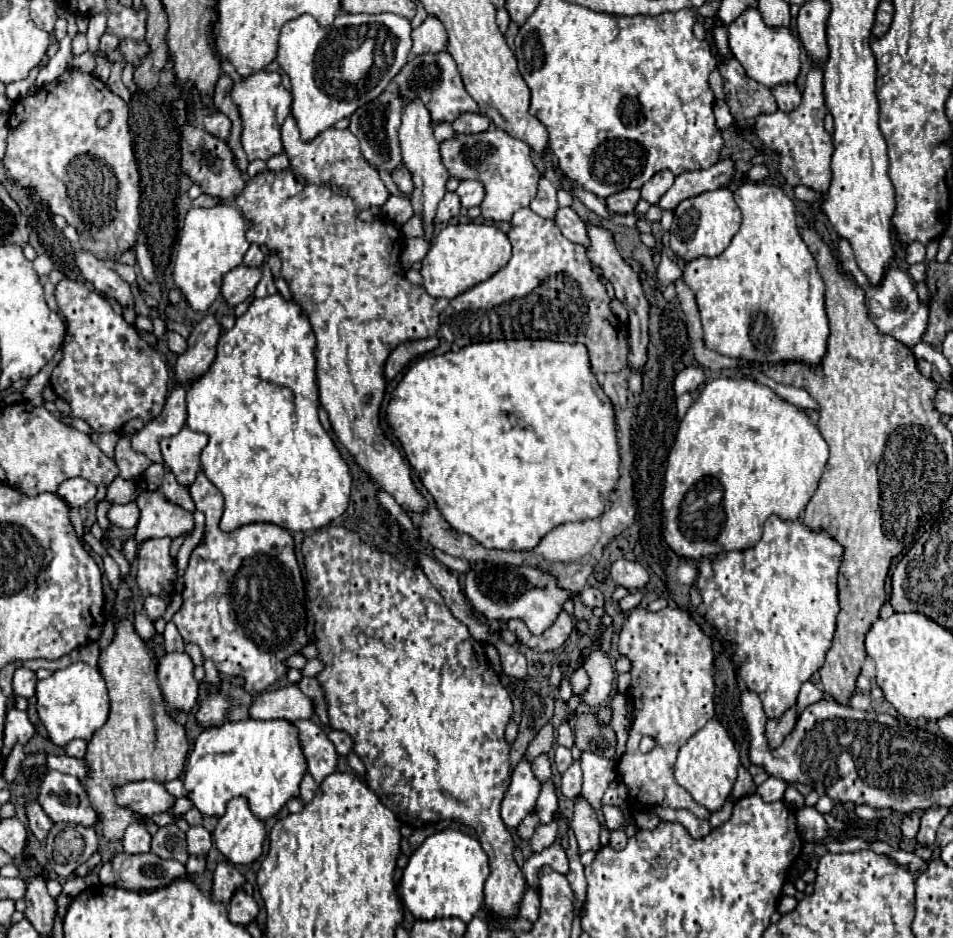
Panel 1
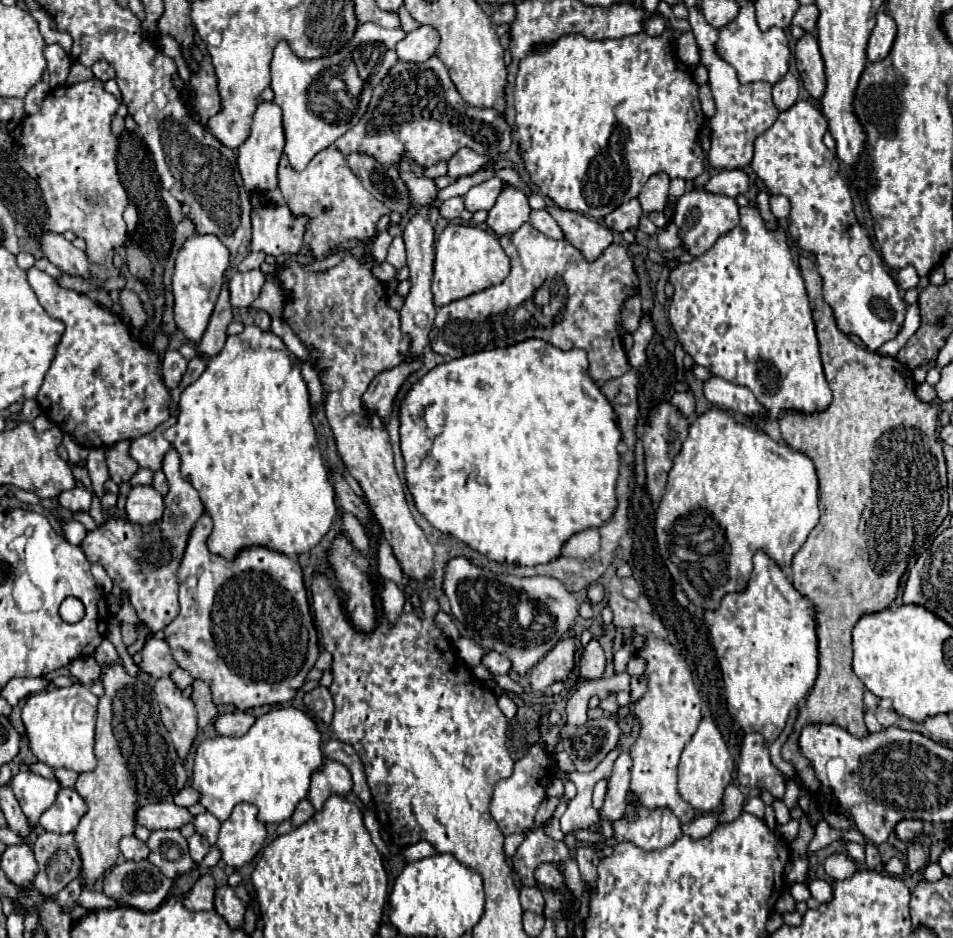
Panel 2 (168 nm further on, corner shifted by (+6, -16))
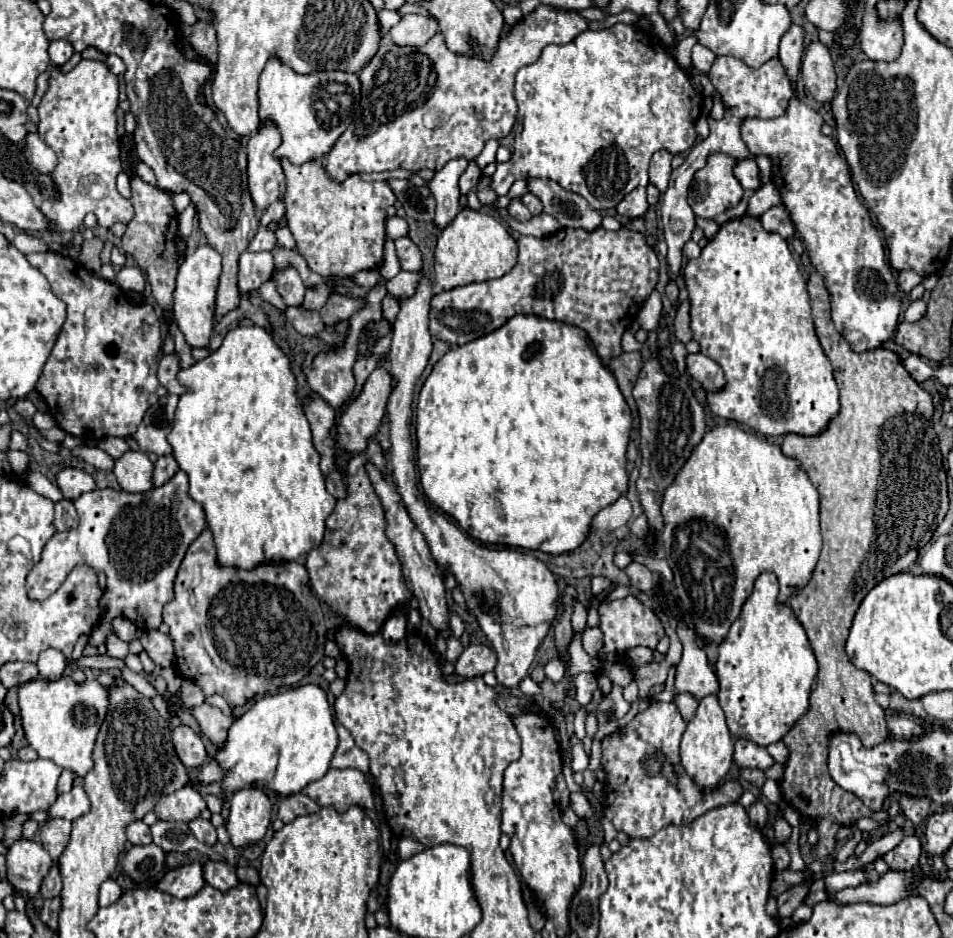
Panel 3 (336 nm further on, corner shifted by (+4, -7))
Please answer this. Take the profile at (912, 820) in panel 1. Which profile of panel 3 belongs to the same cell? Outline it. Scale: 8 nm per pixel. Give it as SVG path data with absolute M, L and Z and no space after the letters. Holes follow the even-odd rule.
M900 799L900 811L908 821L914 825L924 823L924 819L930 815L930 801L928 799Z

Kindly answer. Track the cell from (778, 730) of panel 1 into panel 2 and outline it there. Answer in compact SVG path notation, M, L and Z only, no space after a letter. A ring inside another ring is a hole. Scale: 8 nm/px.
M748 734L742 742L738 760L738 782L768 790L774 798L784 796L784 776L772 766L768 748L760 734Z

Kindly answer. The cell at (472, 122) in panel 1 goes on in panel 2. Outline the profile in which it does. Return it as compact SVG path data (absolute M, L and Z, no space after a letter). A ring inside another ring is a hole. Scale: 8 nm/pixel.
M462 148L458 150L452 160L448 162L448 176L450 178L460 178L460 176L468 176L468 174L474 174L484 162L488 162L490 158L488 156L480 156L468 148Z

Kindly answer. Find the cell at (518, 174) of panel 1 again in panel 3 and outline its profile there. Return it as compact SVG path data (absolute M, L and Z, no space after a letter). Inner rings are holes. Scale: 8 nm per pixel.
M520 197L512 199L512 201L510 201L510 205L508 205L506 209L508 209L510 217L514 217L516 221L528 221L528 219L532 217L532 215L530 215L530 211L526 209L526 205L522 203L522 199L520 199Z

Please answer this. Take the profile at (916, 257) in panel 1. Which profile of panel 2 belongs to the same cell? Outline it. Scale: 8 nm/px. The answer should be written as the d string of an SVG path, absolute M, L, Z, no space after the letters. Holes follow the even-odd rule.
M906 266L904 270L900 270L900 272L898 272L898 284L900 284L900 288L904 288L904 290L916 288L916 284L918 284L918 274L916 274L916 270L914 270L912 266Z

